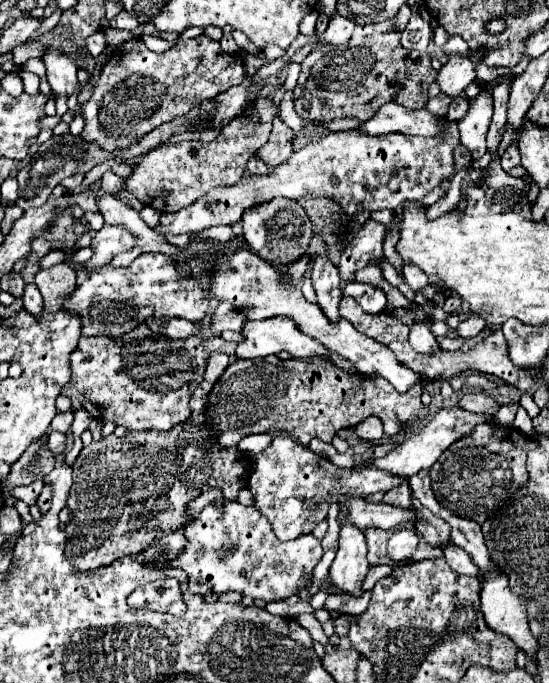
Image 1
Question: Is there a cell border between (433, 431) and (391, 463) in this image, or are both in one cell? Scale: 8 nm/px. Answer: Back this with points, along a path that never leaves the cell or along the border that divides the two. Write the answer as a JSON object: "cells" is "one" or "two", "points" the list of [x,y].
{"cells":"one","points":[[413,452]]}

